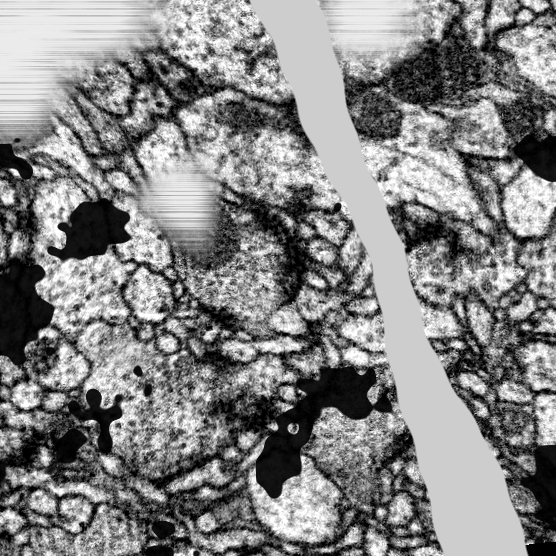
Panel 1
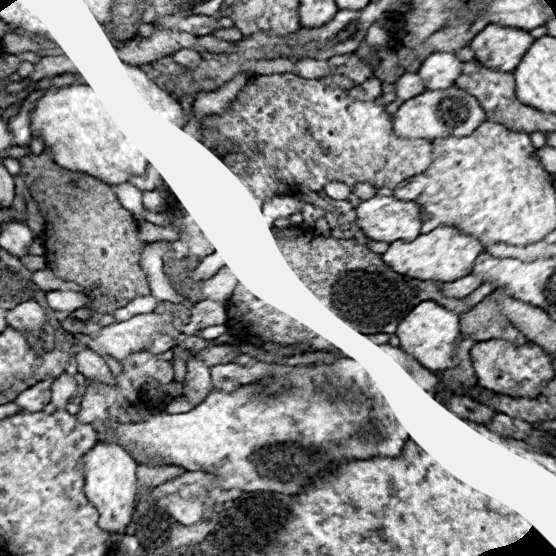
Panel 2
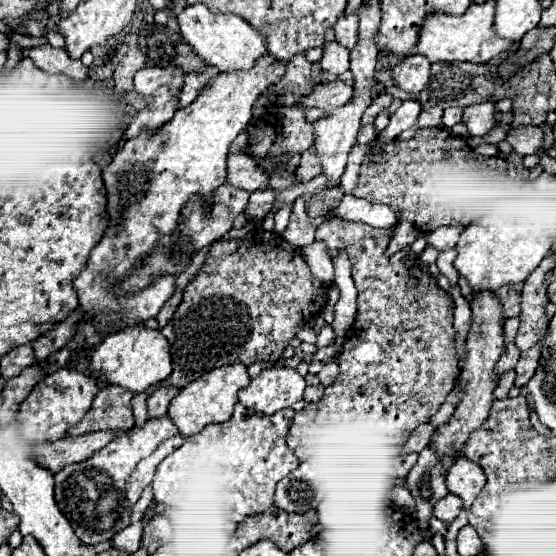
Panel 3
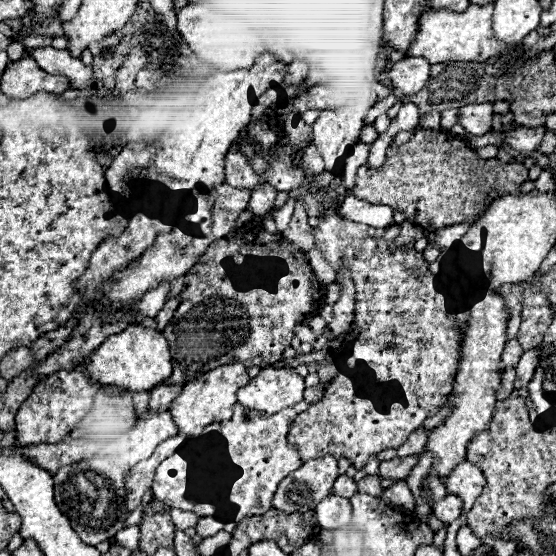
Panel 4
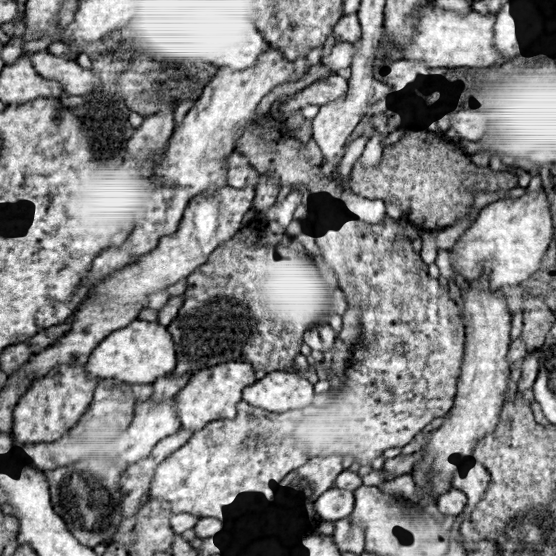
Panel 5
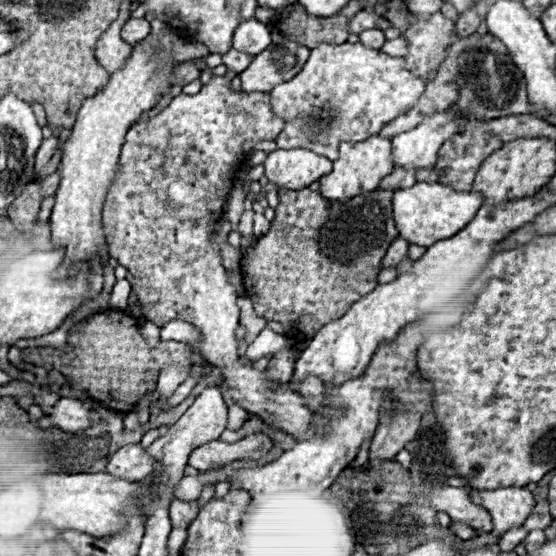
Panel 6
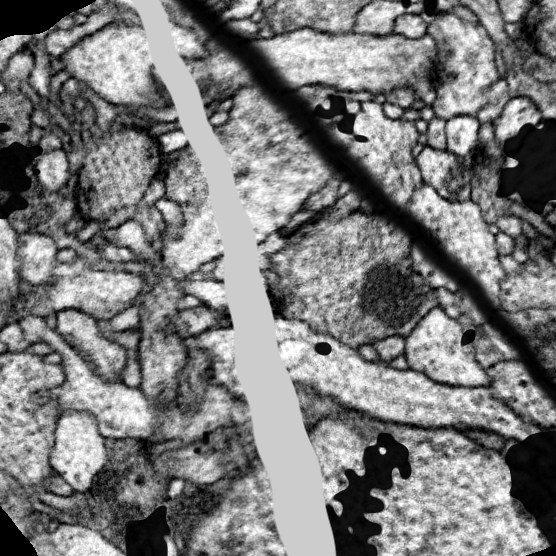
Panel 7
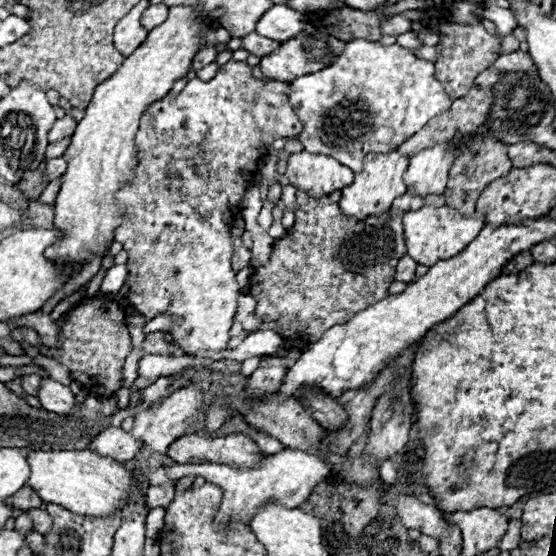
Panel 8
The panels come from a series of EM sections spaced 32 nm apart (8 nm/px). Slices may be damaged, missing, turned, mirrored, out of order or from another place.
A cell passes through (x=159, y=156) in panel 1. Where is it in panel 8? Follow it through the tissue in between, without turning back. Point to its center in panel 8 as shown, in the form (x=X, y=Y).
(x=430, y=233)

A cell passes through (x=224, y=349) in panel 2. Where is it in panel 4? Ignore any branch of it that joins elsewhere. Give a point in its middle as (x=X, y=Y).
(x=263, y=198)

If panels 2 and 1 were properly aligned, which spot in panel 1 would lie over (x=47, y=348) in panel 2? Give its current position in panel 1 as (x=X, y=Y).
(x=510, y=356)

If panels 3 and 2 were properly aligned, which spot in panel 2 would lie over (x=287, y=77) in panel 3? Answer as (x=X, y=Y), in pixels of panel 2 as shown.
(x=105, y=412)

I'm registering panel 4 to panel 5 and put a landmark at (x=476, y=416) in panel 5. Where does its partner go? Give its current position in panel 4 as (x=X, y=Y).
(x=471, y=417)

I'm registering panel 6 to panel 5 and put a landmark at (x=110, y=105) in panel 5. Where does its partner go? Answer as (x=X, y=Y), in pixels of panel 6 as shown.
(x=425, y=474)

